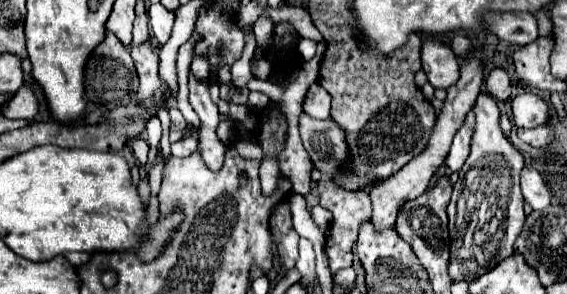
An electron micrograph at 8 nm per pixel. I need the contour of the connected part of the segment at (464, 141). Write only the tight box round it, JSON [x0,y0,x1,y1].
[445,108,475,172]

